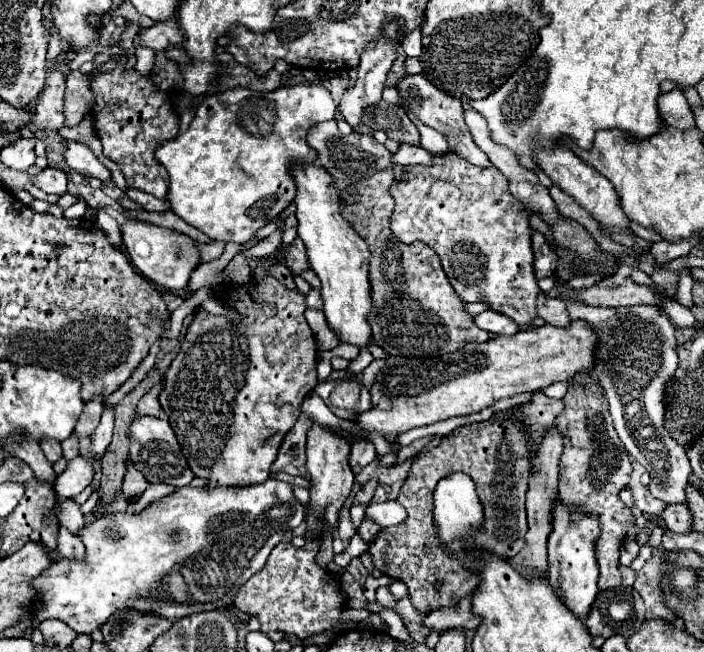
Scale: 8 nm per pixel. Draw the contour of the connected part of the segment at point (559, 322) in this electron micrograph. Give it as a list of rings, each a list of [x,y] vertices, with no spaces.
[[[540,293],[536,297],[536,309],[538,309],[538,315],[554,325],[554,327],[570,327],[570,317],[568,317],[568,311],[566,311],[566,303],[562,299],[552,299],[552,297],[546,297],[544,293]]]

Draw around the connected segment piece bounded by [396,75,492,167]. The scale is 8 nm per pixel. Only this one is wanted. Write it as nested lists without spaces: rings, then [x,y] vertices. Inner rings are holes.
[[[404,75],[398,83],[396,89],[400,93],[400,99],[404,103],[406,111],[412,111],[424,125],[440,131],[448,143],[450,143],[450,151],[454,151],[456,155],[462,155],[462,159],[470,161],[476,167],[490,167],[490,159],[486,159],[486,155],[482,155],[482,149],[476,147],[474,139],[470,139],[470,131],[466,131],[466,123],[464,123],[464,107],[462,101],[456,97],[450,97],[446,93],[442,93],[440,89],[436,89],[434,85],[430,85],[422,75]]]

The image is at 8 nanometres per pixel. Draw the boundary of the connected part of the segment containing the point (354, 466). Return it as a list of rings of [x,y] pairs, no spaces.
[[[362,439],[358,443],[352,443],[352,451],[350,451],[350,469],[354,473],[360,473],[368,463],[372,463],[376,459],[376,451],[374,445],[368,439]]]

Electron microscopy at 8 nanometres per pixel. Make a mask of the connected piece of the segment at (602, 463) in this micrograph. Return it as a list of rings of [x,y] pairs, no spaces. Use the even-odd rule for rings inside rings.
[[[592,374],[589,383],[572,383],[564,401],[564,411],[556,419],[556,429],[564,437],[564,451],[560,457],[560,499],[570,507],[582,507],[584,513],[600,515],[602,537],[596,543],[596,557],[600,567],[600,589],[612,589],[622,585],[620,577],[620,537],[628,523],[634,521],[630,509],[618,501],[618,491],[630,483],[632,463],[618,439],[612,417],[608,413],[608,403],[596,375]]]

